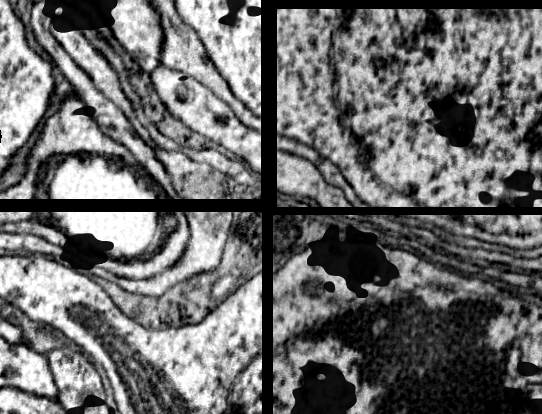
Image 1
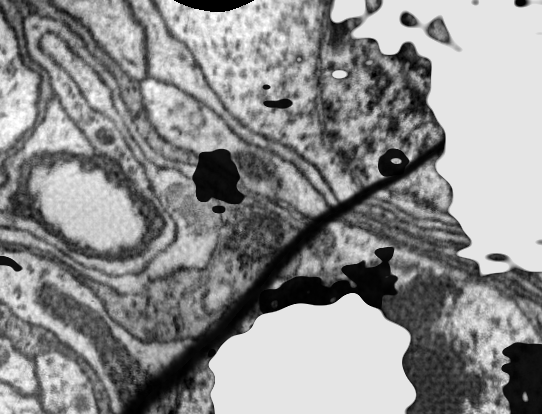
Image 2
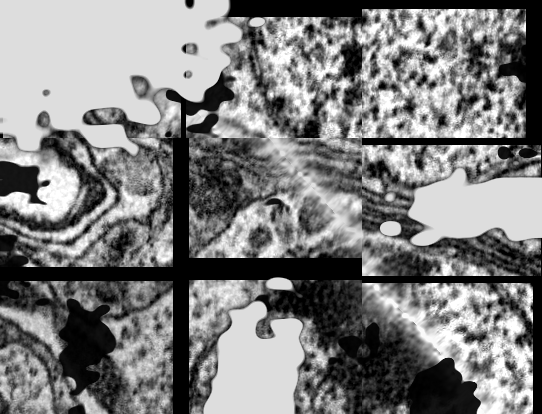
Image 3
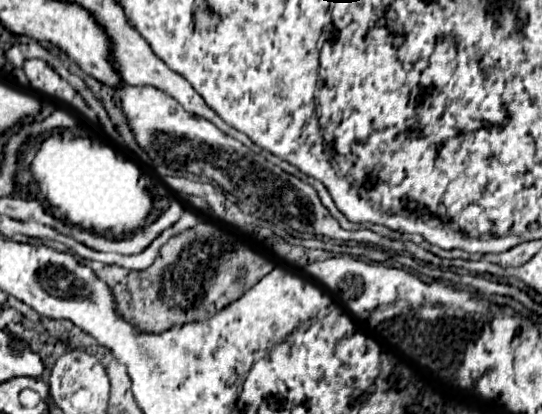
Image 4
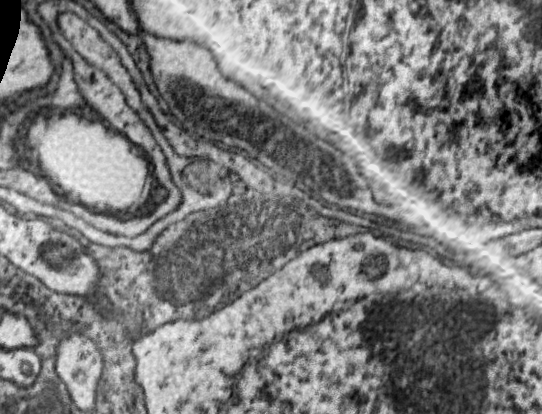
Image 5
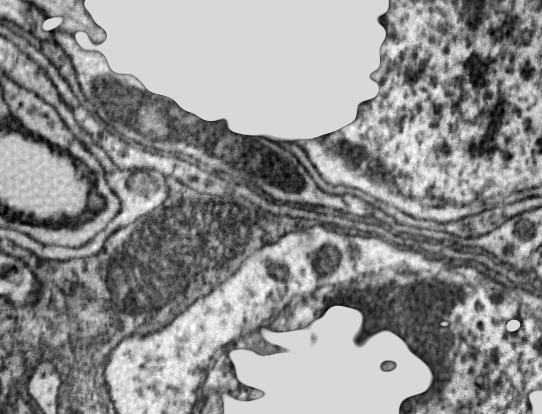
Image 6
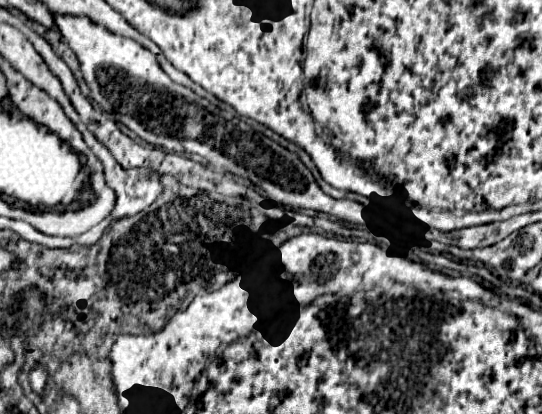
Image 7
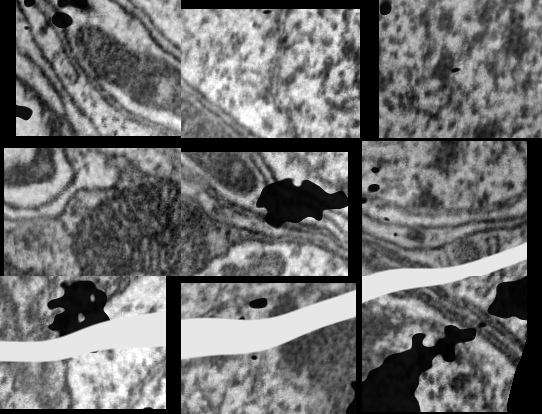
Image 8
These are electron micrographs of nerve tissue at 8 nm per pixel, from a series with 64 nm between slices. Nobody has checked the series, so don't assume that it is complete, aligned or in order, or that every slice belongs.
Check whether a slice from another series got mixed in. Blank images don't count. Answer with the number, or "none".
none

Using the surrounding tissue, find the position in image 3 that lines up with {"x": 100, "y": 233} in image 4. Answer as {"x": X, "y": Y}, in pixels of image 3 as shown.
{"x": 26, "y": 217}

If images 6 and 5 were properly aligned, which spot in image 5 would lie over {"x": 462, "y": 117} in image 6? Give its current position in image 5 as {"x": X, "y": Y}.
{"x": 509, "y": 131}

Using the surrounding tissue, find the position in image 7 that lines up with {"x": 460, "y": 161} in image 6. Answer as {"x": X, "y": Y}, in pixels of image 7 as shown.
{"x": 467, "y": 174}

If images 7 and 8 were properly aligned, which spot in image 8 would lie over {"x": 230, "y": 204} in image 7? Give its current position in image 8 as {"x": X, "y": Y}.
{"x": 183, "y": 204}

